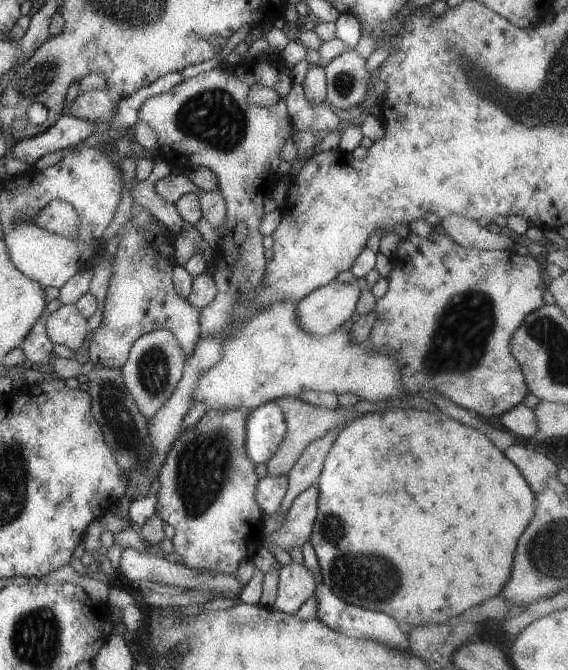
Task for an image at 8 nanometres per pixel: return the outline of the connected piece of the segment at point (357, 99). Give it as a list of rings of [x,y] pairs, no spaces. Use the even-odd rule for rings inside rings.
[[[354,49],[343,52],[325,66],[326,103],[342,111],[367,104],[371,77]]]

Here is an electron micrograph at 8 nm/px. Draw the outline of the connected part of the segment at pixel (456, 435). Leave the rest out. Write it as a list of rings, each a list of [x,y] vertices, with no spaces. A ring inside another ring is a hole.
[[[390,408],[383,412],[358,415],[352,419],[337,434],[327,452],[316,485],[318,490],[317,513],[309,542],[319,564],[322,585],[327,586],[331,593],[342,602],[364,610],[385,614],[406,628],[419,624],[443,624],[451,617],[461,615],[467,611],[467,608],[497,596],[509,578],[517,538],[527,528],[527,524],[533,516],[533,502],[535,502],[535,498],[519,470],[479,430],[467,428],[443,414],[429,414],[429,412],[419,412],[419,410]],[[459,546],[465,552],[465,558],[467,558],[465,562],[457,560]]]

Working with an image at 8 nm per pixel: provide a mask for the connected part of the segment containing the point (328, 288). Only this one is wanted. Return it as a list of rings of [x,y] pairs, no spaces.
[[[327,282],[297,301],[297,324],[315,336],[329,334],[355,314],[359,292],[355,282]]]

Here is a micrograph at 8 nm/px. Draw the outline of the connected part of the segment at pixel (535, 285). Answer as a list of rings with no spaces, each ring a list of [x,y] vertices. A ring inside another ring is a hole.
[[[432,230],[425,236],[420,238],[415,234],[407,231],[407,236],[399,240],[395,252],[388,256],[388,260],[392,265],[391,272],[387,279],[387,292],[383,296],[376,298],[375,307],[372,309],[375,314],[375,322],[371,328],[371,333],[367,336],[366,344],[367,348],[371,352],[393,352],[401,364],[399,364],[399,375],[401,376],[401,386],[403,390],[410,395],[415,392],[437,392],[441,396],[445,396],[447,400],[454,402],[457,406],[474,410],[481,416],[499,416],[505,414],[507,410],[511,410],[515,406],[519,406],[525,396],[527,396],[527,386],[525,386],[525,380],[519,364],[515,361],[515,358],[511,355],[509,349],[509,340],[513,336],[513,332],[517,330],[517,326],[523,322],[524,316],[527,316],[529,312],[540,308],[543,305],[542,295],[546,289],[545,284],[541,278],[541,268],[537,261],[535,261],[531,255],[519,256],[515,251],[510,250],[473,250],[473,248],[463,248],[457,243],[451,240],[451,237],[447,234],[437,234],[435,230]],[[415,346],[425,346],[425,357],[423,360],[423,354],[421,350],[417,350]]]

